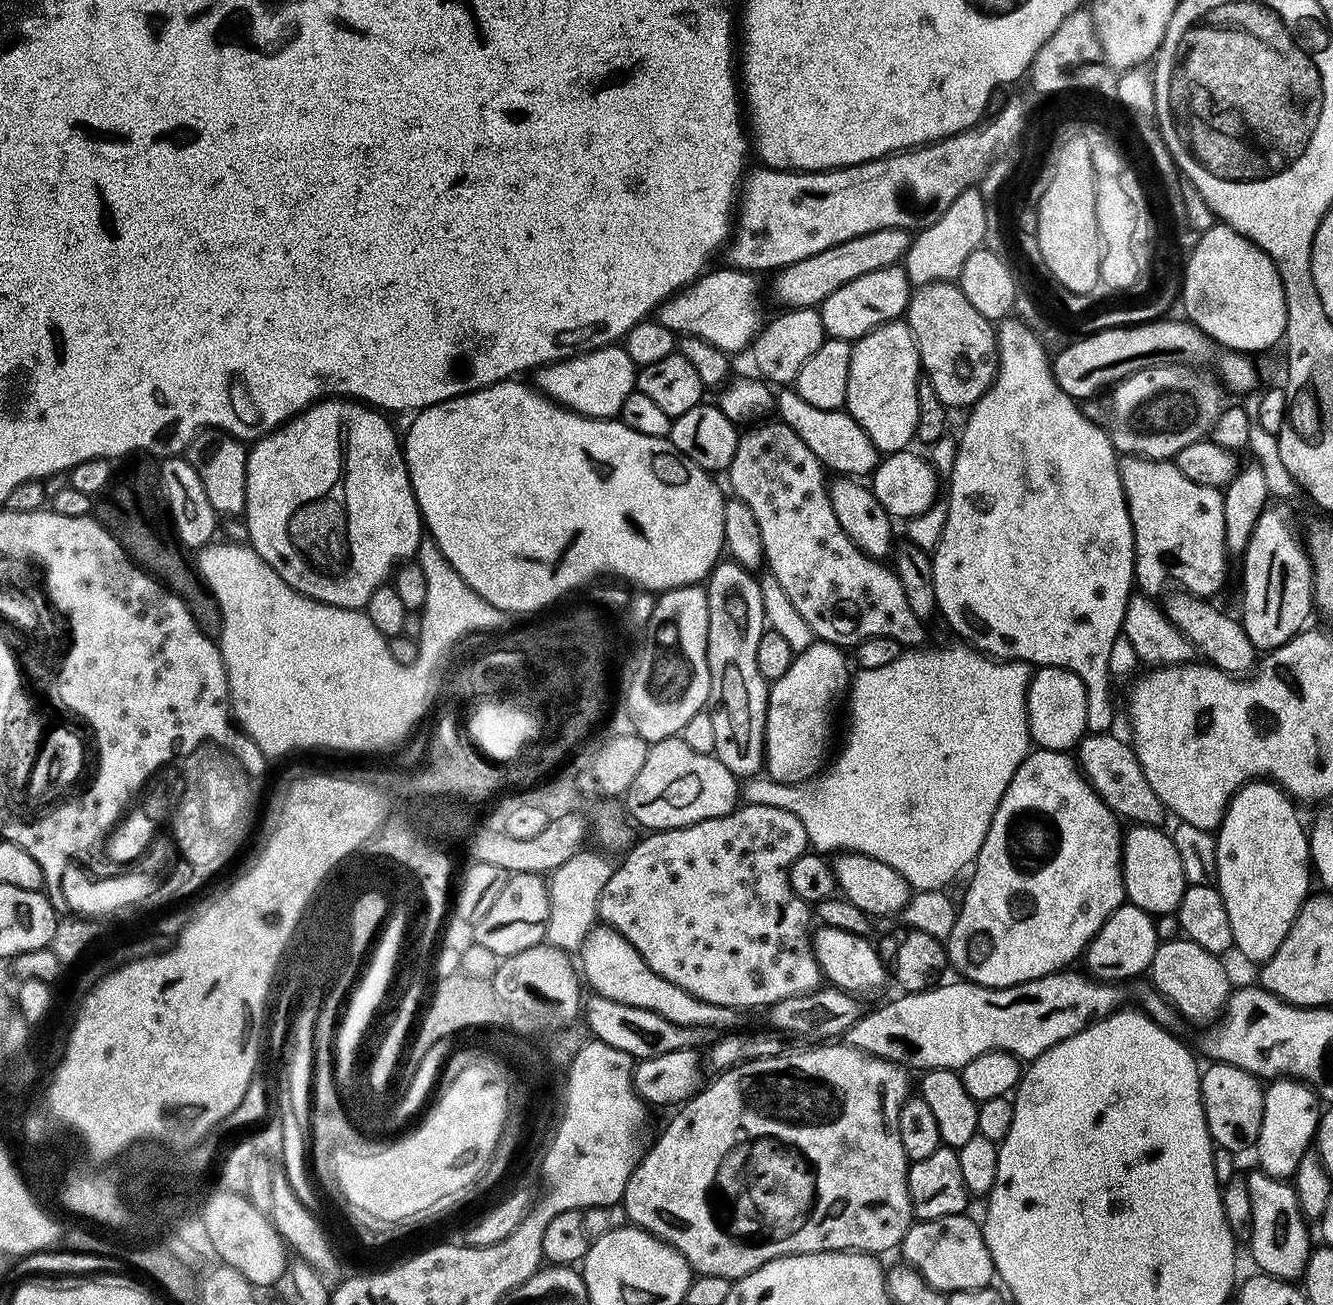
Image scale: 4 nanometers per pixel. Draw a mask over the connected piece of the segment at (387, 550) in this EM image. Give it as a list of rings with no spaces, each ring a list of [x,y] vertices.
[[[325,398],[316,401],[311,408],[299,412],[291,420],[281,424],[260,437],[248,448],[246,462],[246,502],[242,513],[242,521],[248,527],[247,543],[260,555],[269,566],[277,572],[295,592],[308,596],[330,606],[339,608],[363,609],[369,598],[380,587],[389,583],[390,577],[405,562],[411,561],[419,553],[420,541],[426,529],[420,518],[420,507],[408,477],[408,467],[404,461],[404,449],[401,437],[396,436],[392,424],[385,413],[371,407],[361,406],[357,401],[347,398]]]

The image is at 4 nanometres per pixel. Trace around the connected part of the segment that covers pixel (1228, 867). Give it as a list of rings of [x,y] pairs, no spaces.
[[[1268,780],[1249,781],[1232,796],[1231,802],[1224,813],[1224,819],[1220,821],[1220,827],[1215,833],[1217,848],[1217,880],[1215,887],[1220,889],[1222,902],[1226,902],[1226,912],[1230,917],[1230,928],[1233,947],[1239,951],[1248,961],[1254,962],[1253,965],[1259,966],[1277,953],[1278,947],[1285,940],[1286,934],[1292,928],[1296,916],[1300,912],[1301,906],[1308,898],[1311,889],[1310,878],[1312,879],[1312,863],[1310,856],[1309,835],[1306,828],[1303,828],[1300,818],[1295,810],[1295,803],[1290,796],[1284,792],[1279,785],[1273,784]]]

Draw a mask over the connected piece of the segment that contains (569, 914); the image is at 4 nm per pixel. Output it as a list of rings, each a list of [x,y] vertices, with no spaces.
[[[581,850],[569,862],[555,869],[548,880],[549,918],[545,922],[547,943],[552,947],[572,950],[579,947],[585,934],[597,921],[601,891],[613,874],[613,860]]]

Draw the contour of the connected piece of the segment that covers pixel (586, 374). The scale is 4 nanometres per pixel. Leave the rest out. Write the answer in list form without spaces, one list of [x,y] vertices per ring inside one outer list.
[[[607,344],[604,348],[581,350],[566,360],[535,369],[534,384],[549,400],[562,408],[569,408],[579,416],[610,420],[619,417],[622,402],[626,402],[626,398],[630,398],[630,394],[636,391],[637,371],[638,366],[630,354],[626,354],[623,346]]]

